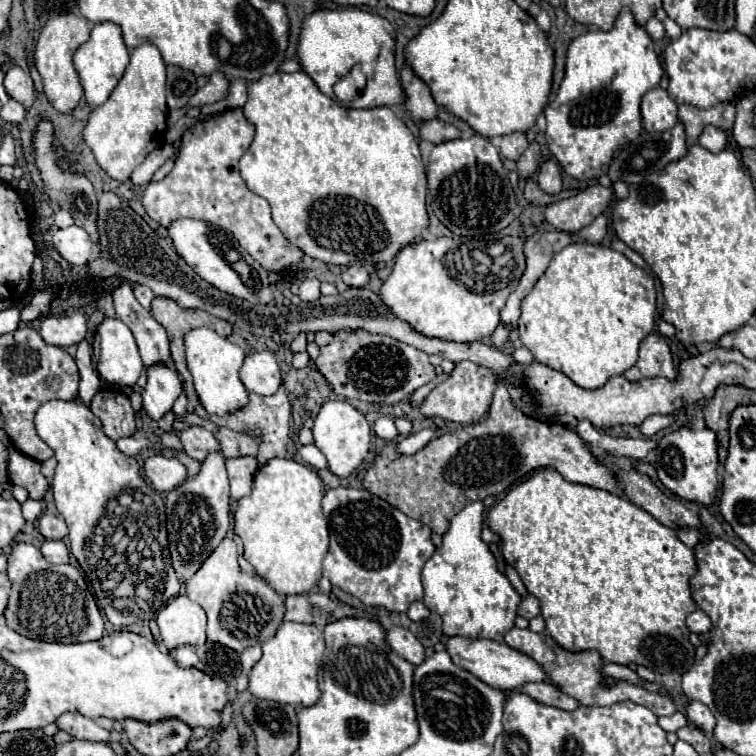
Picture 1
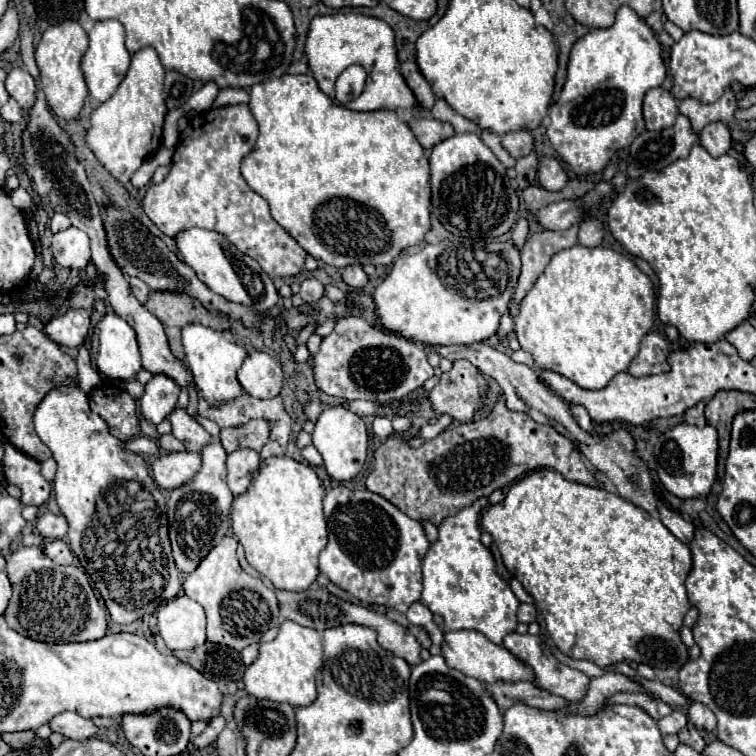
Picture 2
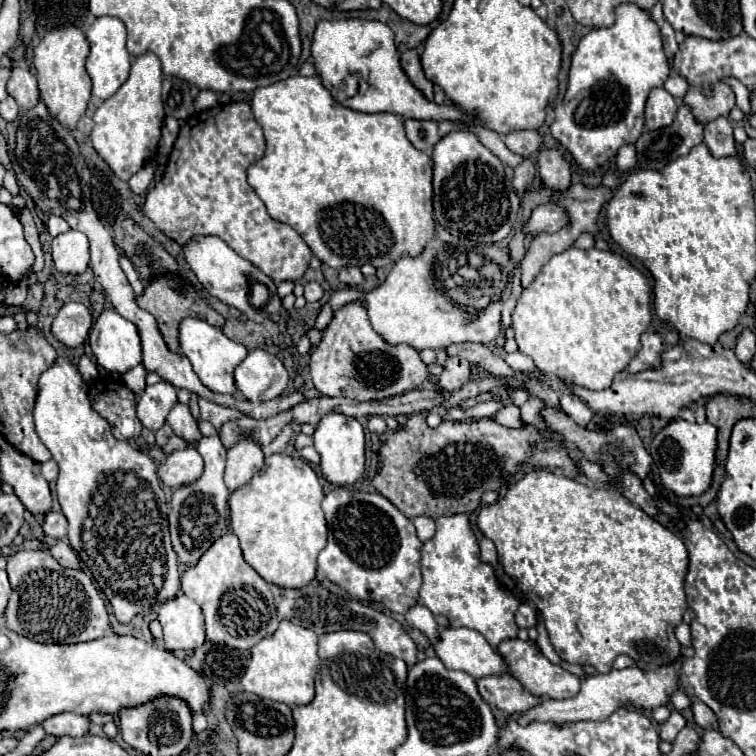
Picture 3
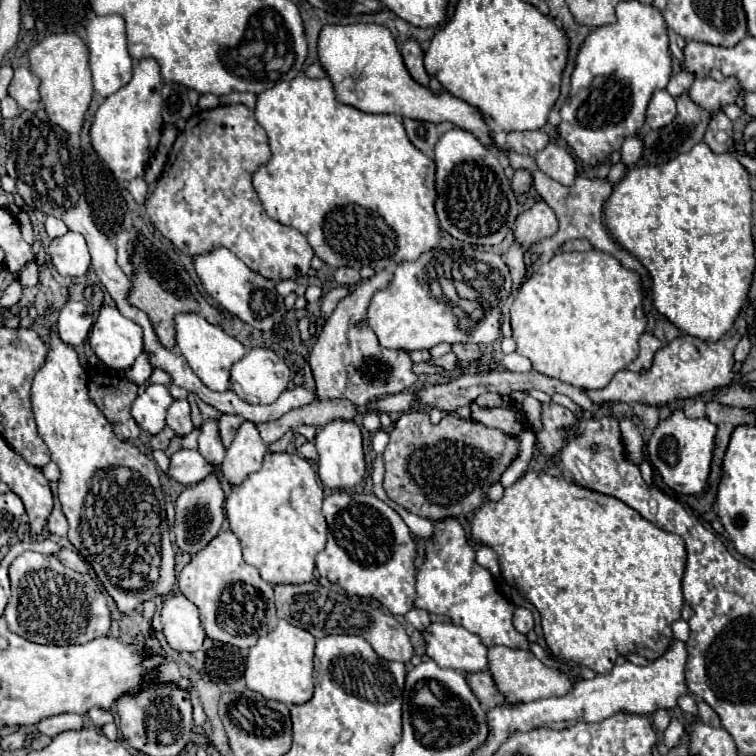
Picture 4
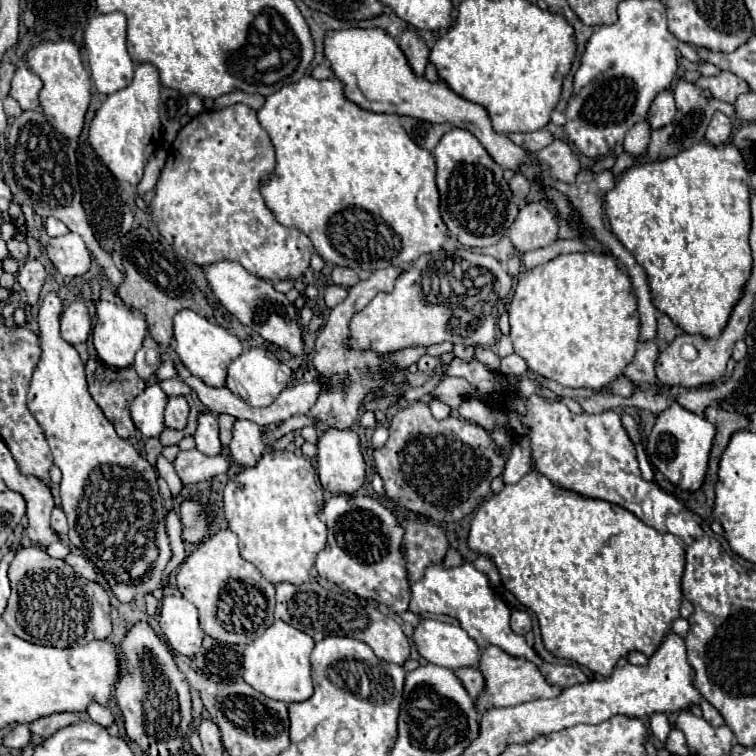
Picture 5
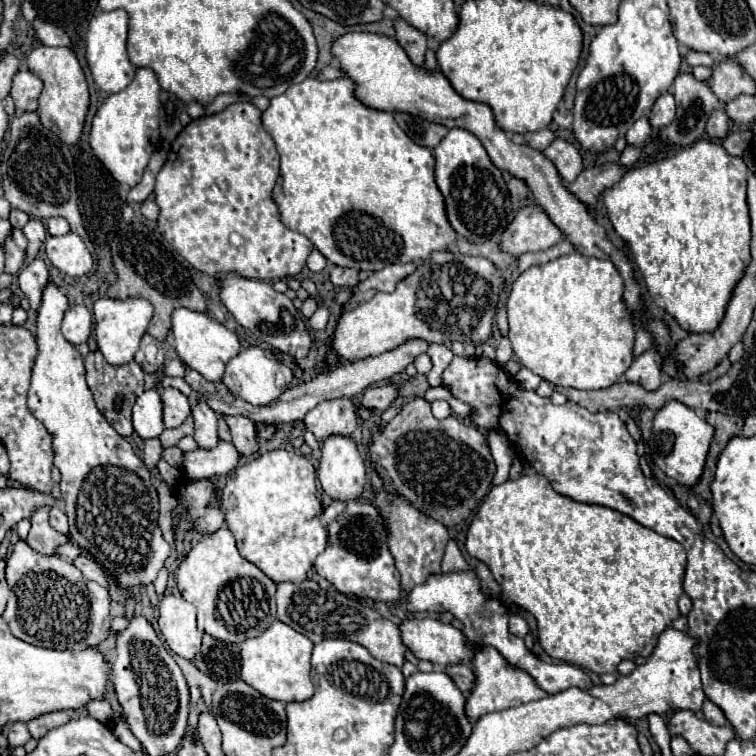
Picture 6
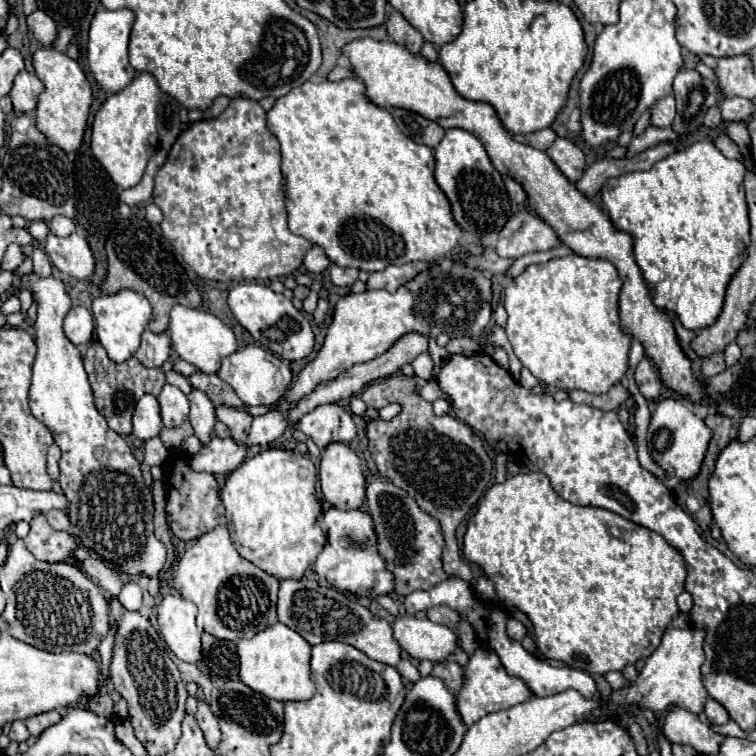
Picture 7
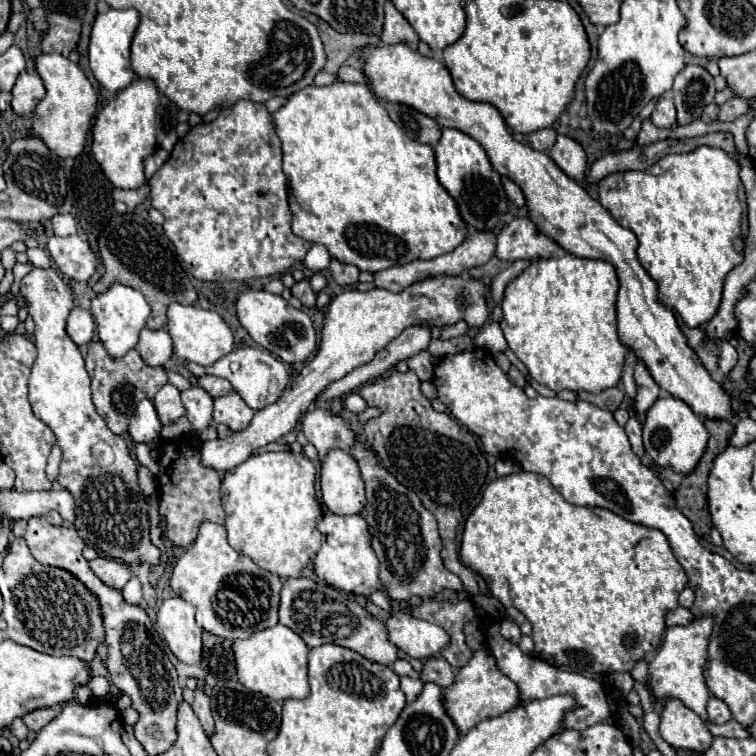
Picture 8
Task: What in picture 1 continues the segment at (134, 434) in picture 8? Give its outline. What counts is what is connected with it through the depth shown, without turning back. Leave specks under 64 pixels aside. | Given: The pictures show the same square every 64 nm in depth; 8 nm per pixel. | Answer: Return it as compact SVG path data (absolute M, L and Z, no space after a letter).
M152 366L148 368L148 384L142 392L142 410L152 418L160 420L166 412L172 410L174 400L182 392L182 382L178 372L168 366Z

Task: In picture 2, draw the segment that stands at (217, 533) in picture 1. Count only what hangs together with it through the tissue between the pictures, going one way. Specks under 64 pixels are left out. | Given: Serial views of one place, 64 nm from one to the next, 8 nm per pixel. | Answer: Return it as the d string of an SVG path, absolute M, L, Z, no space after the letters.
M212 440L202 448L202 468L192 482L174 488L168 494L168 524L170 542L176 566L188 574L200 560L226 536L230 528L230 504L232 492L226 486L226 450L218 440Z

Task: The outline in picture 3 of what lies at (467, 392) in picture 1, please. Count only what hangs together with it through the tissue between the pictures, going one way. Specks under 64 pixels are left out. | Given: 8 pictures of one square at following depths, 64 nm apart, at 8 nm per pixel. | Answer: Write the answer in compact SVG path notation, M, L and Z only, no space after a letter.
M448 356L444 372L440 374L440 390L460 388L470 378L470 364L458 356Z

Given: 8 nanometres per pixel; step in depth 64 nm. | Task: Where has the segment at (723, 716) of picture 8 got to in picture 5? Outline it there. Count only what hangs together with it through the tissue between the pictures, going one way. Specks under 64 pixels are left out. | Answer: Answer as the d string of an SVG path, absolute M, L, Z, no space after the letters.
M702 700L702 702L700 702L700 708L702 708L702 716L704 716L704 720L706 720L708 724L712 724L712 726L722 726L722 724L724 724L722 714L720 714L710 702Z

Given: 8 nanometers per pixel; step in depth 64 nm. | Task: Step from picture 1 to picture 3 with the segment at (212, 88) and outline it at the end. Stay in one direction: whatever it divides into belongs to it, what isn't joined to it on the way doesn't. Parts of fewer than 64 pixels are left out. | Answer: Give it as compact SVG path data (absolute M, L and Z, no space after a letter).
M202 90L202 92L198 94L198 98L194 100L194 108L196 108L198 112L208 110L208 108L214 108L214 106L218 106L218 104L220 104L220 102L218 102L218 94L212 92L212 90Z

